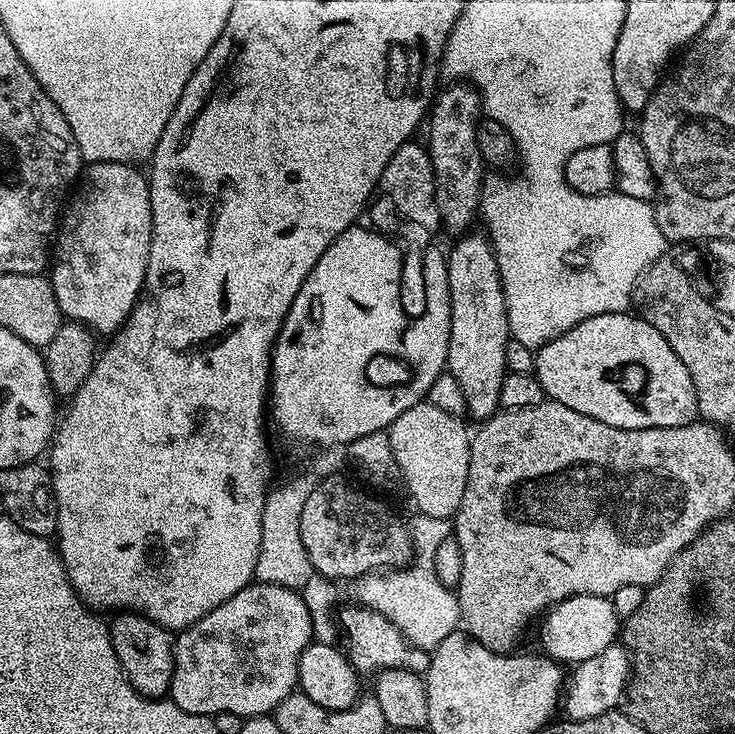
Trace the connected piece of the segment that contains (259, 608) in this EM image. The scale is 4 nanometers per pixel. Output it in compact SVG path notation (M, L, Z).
M253 582L175 637L174 674L168 696L186 714L213 718L223 712L245 718L269 715L282 698L297 691L300 655L313 640L310 610L297 589Z

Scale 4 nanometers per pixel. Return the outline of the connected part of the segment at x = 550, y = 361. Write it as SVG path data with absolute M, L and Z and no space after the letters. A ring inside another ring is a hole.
M628 312L591 316L578 322L578 326L566 330L558 338L535 349L534 355L536 357L534 375L538 378L547 399L562 402L562 406L570 406L570 410L578 410L578 414L586 414L598 422L606 422L606 426L618 426L622 430L646 430L647 428L686 426L697 419L696 395L694 394L694 382L690 382L690 373L686 370L686 366L682 366L678 354L674 354L674 350L670 350L670 342L666 342L666 338L662 338L662 334L658 334L658 330L654 330L654 326L650 326L650 322L646 322L641 316Z

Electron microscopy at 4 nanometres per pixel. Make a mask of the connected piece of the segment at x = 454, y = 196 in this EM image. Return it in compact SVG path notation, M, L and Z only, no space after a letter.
M467 82L449 83L449 88L433 99L426 120L426 147L434 166L434 194L443 231L464 234L478 216L480 193L486 179L486 165L480 159L476 126L482 119L480 94Z

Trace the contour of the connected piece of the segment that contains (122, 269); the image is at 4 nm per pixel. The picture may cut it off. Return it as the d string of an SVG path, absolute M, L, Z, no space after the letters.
M118 162L89 163L79 177L76 197L69 208L67 205L54 236L50 279L61 317L71 318L100 338L111 337L124 327L144 288L152 241L152 207L148 176L140 171L139 167Z

